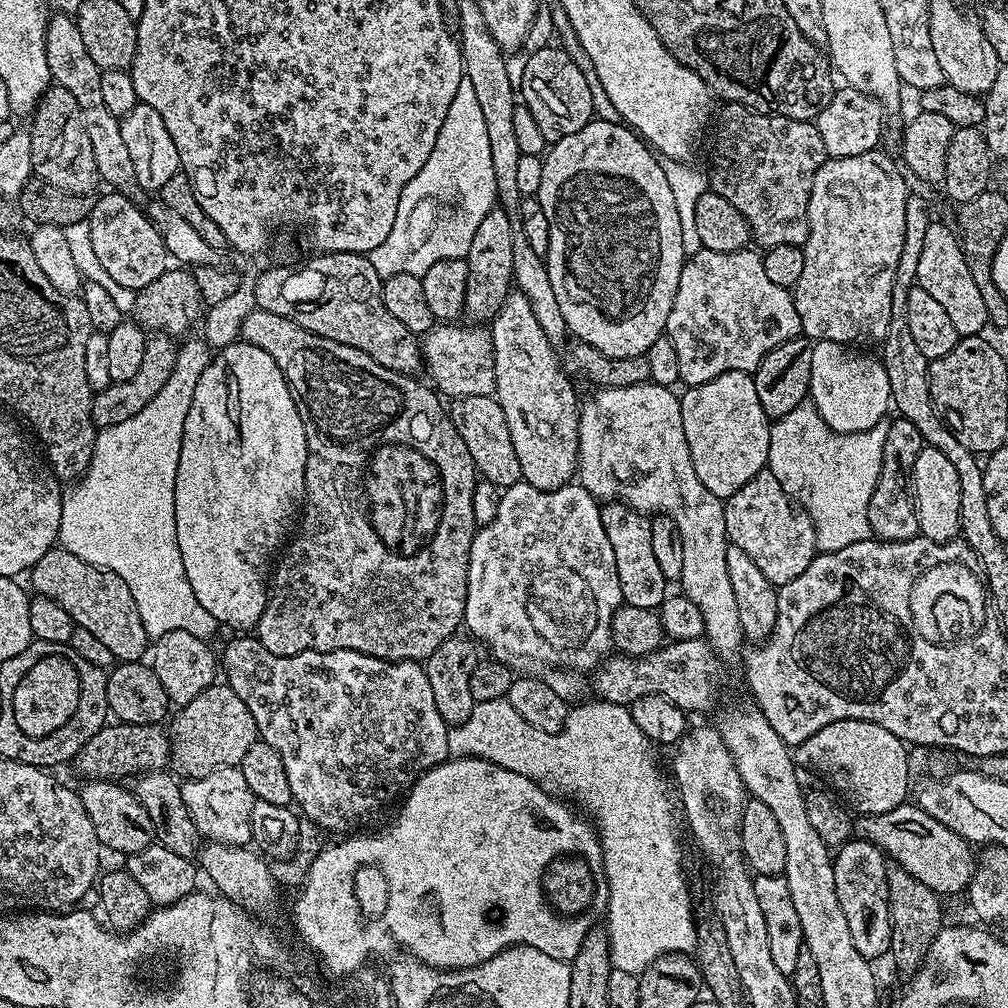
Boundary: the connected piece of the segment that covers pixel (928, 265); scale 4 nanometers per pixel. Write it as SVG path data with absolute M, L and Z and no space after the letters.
M929 223L926 230L926 239L922 241L922 255L918 257L918 274L916 284L926 294L930 294L942 306L942 310L950 317L951 324L954 325L957 337L978 336L989 327L988 311L986 301L982 298L982 293L978 291L978 286L974 283L974 277L970 275L970 266L966 266L964 252L960 249L960 237L951 227L944 224Z

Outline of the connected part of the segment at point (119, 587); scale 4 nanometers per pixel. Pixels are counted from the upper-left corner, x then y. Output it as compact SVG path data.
M54 546L30 569L32 584L41 597L61 604L72 615L76 628L85 628L110 649L120 662L136 662L149 651L150 638L142 626L142 618L134 606L130 590L113 572L95 568L66 549Z

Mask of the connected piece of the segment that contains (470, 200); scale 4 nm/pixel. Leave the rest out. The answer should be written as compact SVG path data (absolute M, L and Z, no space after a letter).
M468 80L458 82L454 102L446 110L446 122L438 130L434 150L426 158L426 166L406 182L398 198L398 214L394 226L382 246L367 253L382 278L394 274L414 274L423 277L430 266L439 260L462 260L470 253L474 230L482 218L497 203L494 162L490 158L490 137L486 134L486 122L478 107L474 86Z

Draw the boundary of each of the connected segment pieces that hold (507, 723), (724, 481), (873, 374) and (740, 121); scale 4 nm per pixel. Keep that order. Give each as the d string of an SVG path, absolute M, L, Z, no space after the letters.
M601 699L595 703L577 703L577 708L565 715L564 726L558 734L525 726L513 708L473 703L470 718L449 731L448 743L452 746L488 744L487 759L537 782L550 779L553 772L560 783L559 791L577 796L592 811L591 819L598 829L600 849L604 855L604 873L608 879L606 931L612 967L639 974L660 956L695 953L698 927L692 917L692 896L688 893L688 880L684 877L684 856L680 853L680 840L676 837L672 804L660 785L660 776L652 761L650 741L635 725L629 705Z
M746 372L718 374L718 378L687 391L679 399L682 431L694 471L711 494L725 501L742 490L754 474L765 471L772 429L770 418L762 410L762 402L758 402L755 379Z
M817 340L809 349L810 358L810 384L809 397L814 402L820 416L819 419L831 428L833 432L864 434L872 429L890 410L891 390L888 384L888 375L881 359L874 353L858 354L859 349L853 345L846 345L829 340Z
M731 102L719 109L716 124L716 145L712 148L712 169L707 169L706 177L711 191L716 192L748 223L753 241L767 250L783 244L803 245L808 237L808 202L810 186L814 174L826 159L822 146L822 136L818 134L815 123L795 120L785 116L769 116L767 112L754 112L744 104Z

